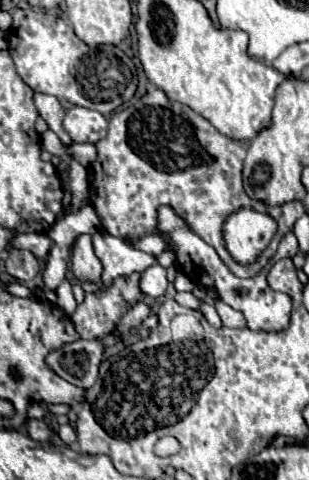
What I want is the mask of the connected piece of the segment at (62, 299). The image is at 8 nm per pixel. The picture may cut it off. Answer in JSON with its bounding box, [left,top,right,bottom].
[57,279,77,315]

